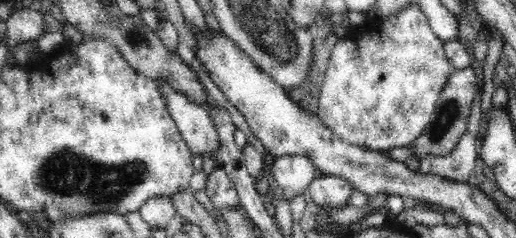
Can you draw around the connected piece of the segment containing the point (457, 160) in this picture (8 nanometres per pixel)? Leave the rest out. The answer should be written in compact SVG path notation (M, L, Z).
M477 87L471 103L471 116L465 134L461 136L457 146L444 157L433 157L423 155L420 158L420 170L425 173L439 174L452 184L463 184L469 182L471 172L477 162L477 140L481 111L481 90Z

